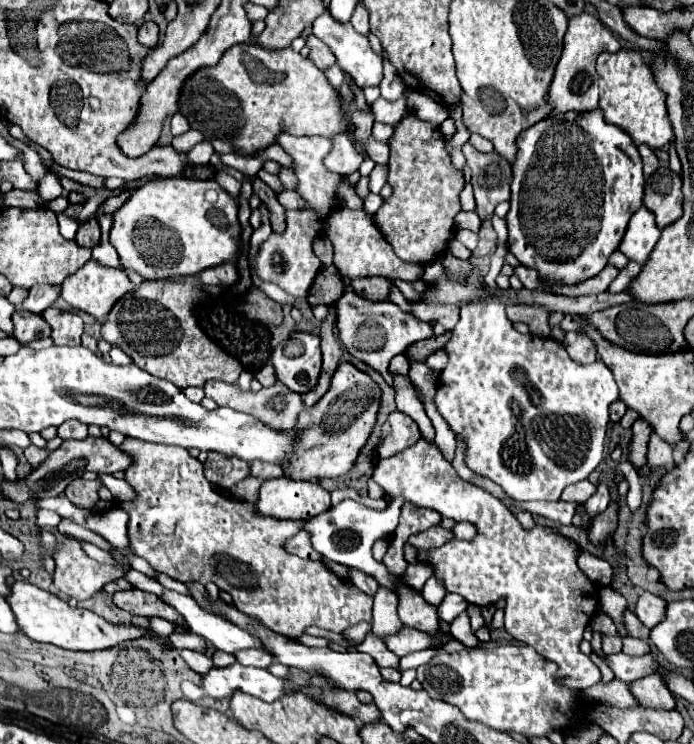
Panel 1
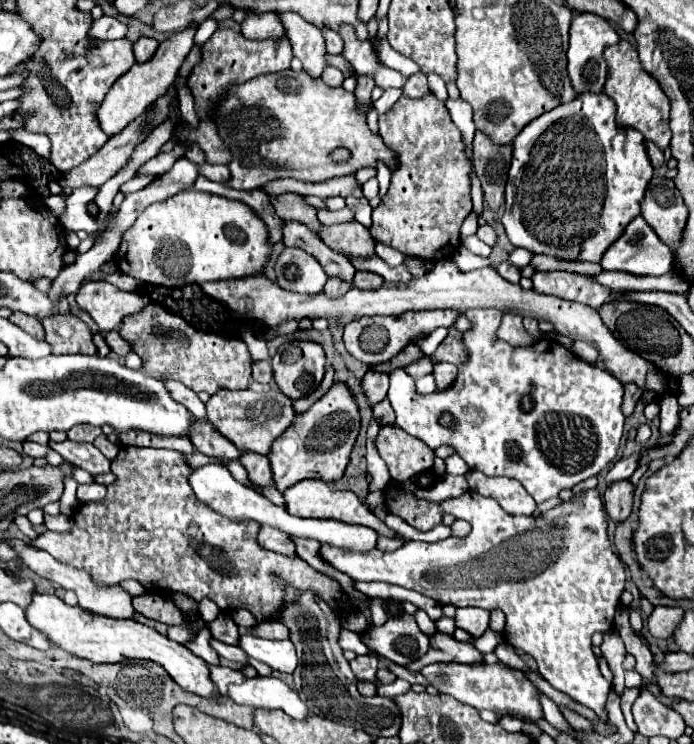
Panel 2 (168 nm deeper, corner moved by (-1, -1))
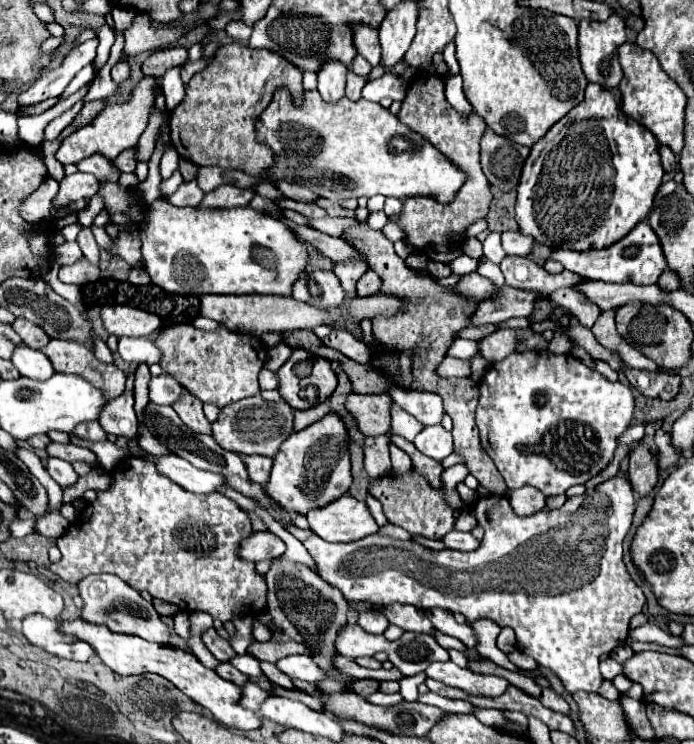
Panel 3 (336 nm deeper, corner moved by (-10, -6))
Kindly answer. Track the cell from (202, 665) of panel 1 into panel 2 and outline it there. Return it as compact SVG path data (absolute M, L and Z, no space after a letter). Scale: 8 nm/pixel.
M213 666L211 668L211 680L217 684L219 692L223 696L227 696L227 686L233 682L243 682L245 676L241 670L233 670L233 668L225 668L225 666Z

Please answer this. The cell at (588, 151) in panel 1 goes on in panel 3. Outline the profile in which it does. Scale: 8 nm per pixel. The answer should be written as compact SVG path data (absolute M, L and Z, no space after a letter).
M588 83L584 101L532 145L518 185L516 223L520 233L552 249L606 249L648 217L662 175L658 141L624 115L620 91Z

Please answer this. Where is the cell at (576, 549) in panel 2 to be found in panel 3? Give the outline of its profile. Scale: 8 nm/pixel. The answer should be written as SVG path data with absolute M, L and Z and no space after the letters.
M616 475L614 479L606 481L606 483L600 483L598 487L594 489L586 489L584 495L580 497L570 497L568 503L558 509L558 511L538 511L530 517L518 517L514 515L514 511L510 509L510 503L506 501L504 495L488 495L488 497L480 497L474 505L472 505L472 511L474 511L474 517L478 519L478 525L484 529L484 539L480 543L478 549L474 551L462 552L452 549L444 549L440 551L432 551L432 549L426 549L418 543L412 543L412 541L398 541L398 539L390 539L390 537L380 537L380 535L368 535L364 539L358 539L358 541L352 541L352 543L328 543L324 539L320 539L318 535L312 535L310 539L304 541L304 547L308 549L308 553L312 555L312 559L316 561L318 565L318 575L328 581L330 585L338 587L344 597L348 601L368 601L372 603L374 607L384 607L388 603L408 603L408 605L414 605L422 611L426 609L432 609L432 607L440 607L440 609L446 609L446 611L452 611L452 613L462 613L468 621L476 621L476 619L492 619L496 621L500 627L512 627L514 633L516 633L516 639L518 639L518 645L522 647L520 651L534 657L538 665L542 667L548 667L556 673L556 677L562 681L562 685L566 687L568 693L578 693L578 691L588 691L588 693L598 693L604 677L598 669L598 657L602 653L610 653L614 647L622 645L626 639L628 639L628 623L632 619L632 615L640 613L642 607L644 607L644 593L642 589L632 581L626 565L624 565L624 555L622 555L622 541L632 525L632 515L634 515L634 509L636 509L636 499L634 499L634 493L630 489L630 483L626 481L626 475Z

